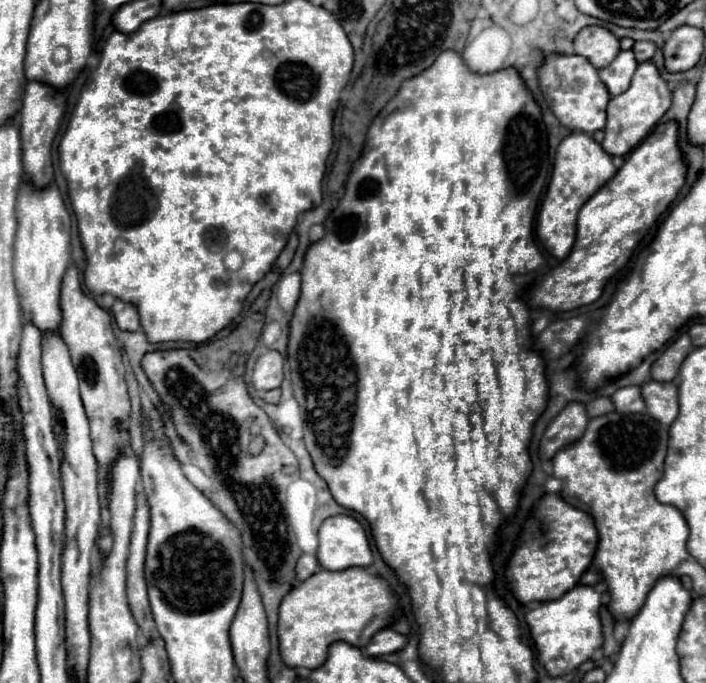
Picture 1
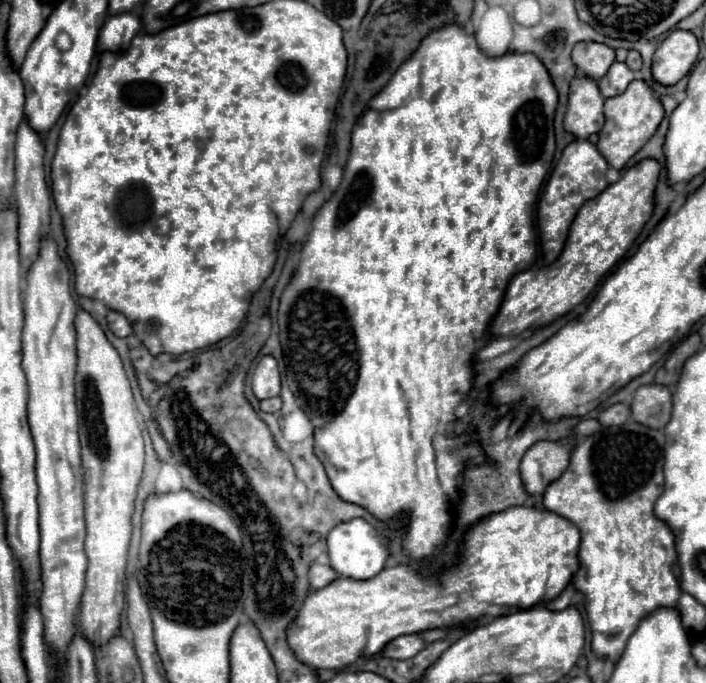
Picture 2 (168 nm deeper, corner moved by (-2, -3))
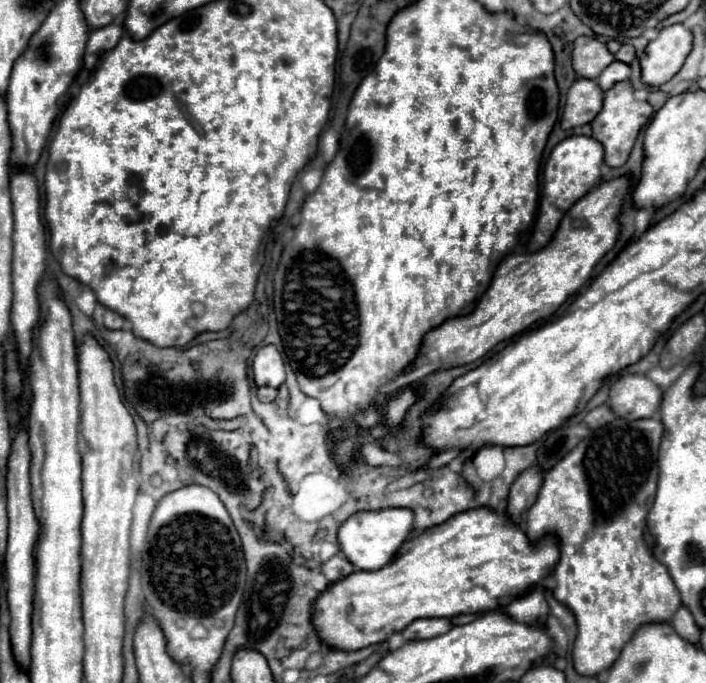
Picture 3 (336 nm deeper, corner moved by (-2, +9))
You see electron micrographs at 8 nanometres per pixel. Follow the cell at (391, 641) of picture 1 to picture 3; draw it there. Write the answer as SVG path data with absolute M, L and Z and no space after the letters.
M424 618L424 620L414 620L408 628L404 628L402 636L404 640L426 640L442 636L450 628L452 628L450 618Z

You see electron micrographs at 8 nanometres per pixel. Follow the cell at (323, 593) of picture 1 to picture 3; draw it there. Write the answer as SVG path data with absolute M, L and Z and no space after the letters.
M488 508L466 510L440 526L412 536L398 550L396 558L384 568L374 572L356 570L344 580L334 582L314 602L312 622L318 628L322 642L326 642L330 648L360 650L370 644L388 640L390 634L404 630L418 618L454 618L460 614L482 614L498 610L548 576L558 562L558 556L560 552L554 536L546 536L538 544L530 544L528 536L520 528L510 528L510 524L506 524L504 512L494 512Z

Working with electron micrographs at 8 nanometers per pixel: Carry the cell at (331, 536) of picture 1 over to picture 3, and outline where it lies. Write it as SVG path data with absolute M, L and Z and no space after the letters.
M390 508L380 512L358 512L350 516L338 530L340 550L346 554L346 558L356 566L356 570L378 570L386 566L400 546L408 540L412 532L414 512L408 508Z

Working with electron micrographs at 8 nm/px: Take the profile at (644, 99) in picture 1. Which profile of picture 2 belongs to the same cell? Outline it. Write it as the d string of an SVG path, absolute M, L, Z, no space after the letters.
M632 80L630 86L626 88L624 94L618 94L614 98L608 98L604 104L604 114L606 114L606 124L600 130L600 140L598 140L598 150L606 158L606 162L622 170L628 160L650 140L650 136L656 132L658 124L664 118L664 106L662 102L654 96L654 90L644 82L644 80Z

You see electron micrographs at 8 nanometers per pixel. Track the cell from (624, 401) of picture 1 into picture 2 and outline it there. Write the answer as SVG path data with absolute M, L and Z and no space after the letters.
M618 402L618 404L612 404L608 406L600 416L600 424L602 426L610 426L610 424L624 424L626 420L630 418L630 406L624 404L624 402Z

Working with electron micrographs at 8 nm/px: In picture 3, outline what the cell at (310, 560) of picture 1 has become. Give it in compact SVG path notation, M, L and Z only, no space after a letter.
M336 554L334 558L330 558L328 562L322 564L322 574L330 580L330 582L338 582L346 576L350 576L356 568L350 564L350 560L342 554Z

